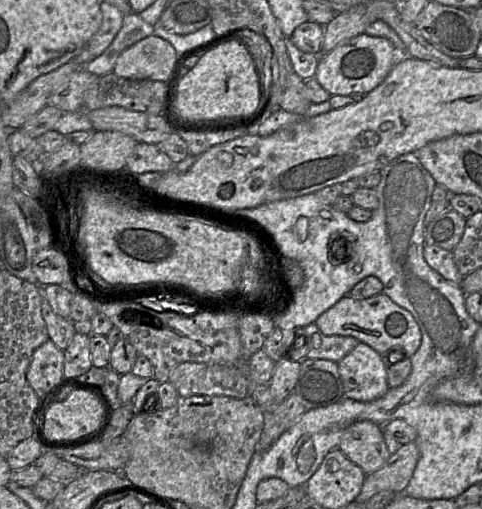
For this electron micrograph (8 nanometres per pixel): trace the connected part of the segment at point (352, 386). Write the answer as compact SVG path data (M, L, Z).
M359 342L337 364L345 398L369 402L387 392L383 356L365 343Z

